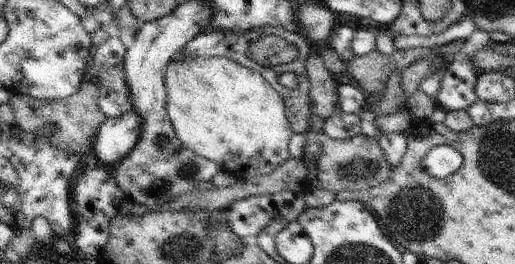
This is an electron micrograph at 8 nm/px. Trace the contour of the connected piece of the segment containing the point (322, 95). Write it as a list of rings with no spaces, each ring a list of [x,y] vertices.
[[[315,50],[305,62],[305,69],[311,84],[309,88],[311,114],[325,120],[338,108],[338,84]]]

